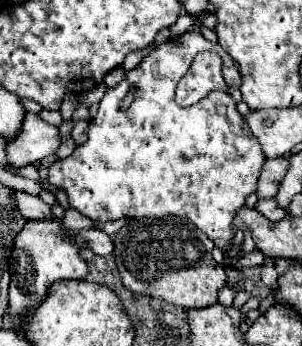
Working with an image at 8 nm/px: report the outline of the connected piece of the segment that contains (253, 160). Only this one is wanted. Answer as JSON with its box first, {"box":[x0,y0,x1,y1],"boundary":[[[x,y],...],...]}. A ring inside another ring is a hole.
{"box":[40,32,266,250],"boundary":[[[184,32],[182,36],[164,42],[148,56],[144,56],[142,62],[134,70],[130,70],[120,84],[116,84],[114,88],[106,88],[98,114],[90,122],[88,142],[76,146],[76,150],[68,158],[56,160],[48,168],[48,176],[40,178],[40,182],[64,190],[68,194],[70,206],[96,222],[120,218],[178,216],[196,224],[218,248],[224,250],[236,234],[236,212],[244,208],[246,198],[256,192],[256,182],[266,158],[262,146],[256,142],[256,138],[252,138],[244,116],[238,112],[236,102],[228,92],[214,90],[188,108],[180,108],[172,102],[178,80],[188,72],[196,54],[202,50],[214,50],[224,60],[232,60],[226,50],[222,50],[218,44],[208,42],[198,32]],[[130,84],[138,84],[138,94],[134,96],[134,102],[128,110],[120,110]]]}

